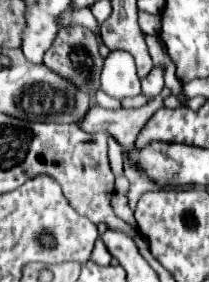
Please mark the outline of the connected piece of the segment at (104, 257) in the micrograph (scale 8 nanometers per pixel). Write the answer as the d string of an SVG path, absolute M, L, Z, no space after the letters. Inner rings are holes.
M96 240L96 246L94 246L94 250L92 250L90 260L96 262L96 264L100 264L100 266L110 266L112 256L110 256L110 252L108 252L108 248L104 246L102 240Z

